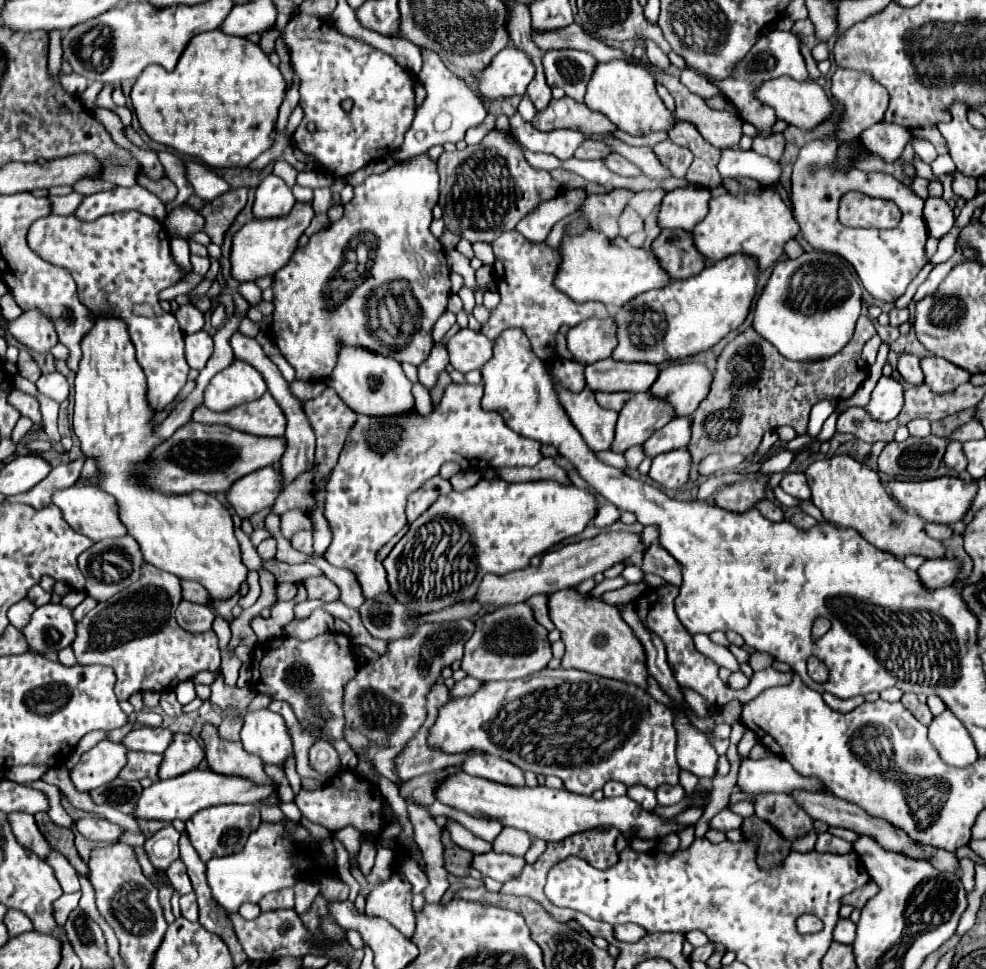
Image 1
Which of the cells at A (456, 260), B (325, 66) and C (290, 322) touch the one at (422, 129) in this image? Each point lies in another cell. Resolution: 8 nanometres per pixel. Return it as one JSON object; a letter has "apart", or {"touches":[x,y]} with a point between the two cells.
{"A":"apart","B":{"touches":[406,131]},"C":{"touches":[411,157]}}

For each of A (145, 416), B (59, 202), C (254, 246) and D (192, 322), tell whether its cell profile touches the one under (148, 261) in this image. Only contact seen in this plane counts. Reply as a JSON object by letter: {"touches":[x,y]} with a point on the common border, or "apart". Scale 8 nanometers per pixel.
{"A":{"touches":[135,355]},"B":{"touches":[62,214]},"C":"apart","D":{"touches":[178,325]}}

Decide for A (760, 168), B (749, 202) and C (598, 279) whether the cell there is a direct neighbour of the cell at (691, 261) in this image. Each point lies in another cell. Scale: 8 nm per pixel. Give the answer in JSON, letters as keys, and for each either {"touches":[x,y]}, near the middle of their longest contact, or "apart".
{"A":"apart","B":{"touches":[697,248]},"C":{"touches":[660,264]}}

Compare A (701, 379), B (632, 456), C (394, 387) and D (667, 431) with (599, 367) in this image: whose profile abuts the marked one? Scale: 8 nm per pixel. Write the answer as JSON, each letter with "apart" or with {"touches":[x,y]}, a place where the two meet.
{"A":{"touches":[655,381]},"B":"apart","C":"apart","D":"apart"}

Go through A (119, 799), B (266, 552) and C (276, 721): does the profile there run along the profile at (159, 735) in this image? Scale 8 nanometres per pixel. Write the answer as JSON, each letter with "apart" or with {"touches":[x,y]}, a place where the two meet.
{"A":"apart","B":"apart","C":"apart"}

